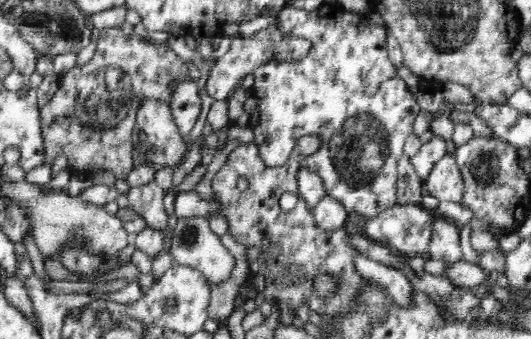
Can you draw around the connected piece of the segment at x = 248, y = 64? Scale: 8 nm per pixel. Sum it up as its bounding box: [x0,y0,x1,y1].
[205,27,313,100]

